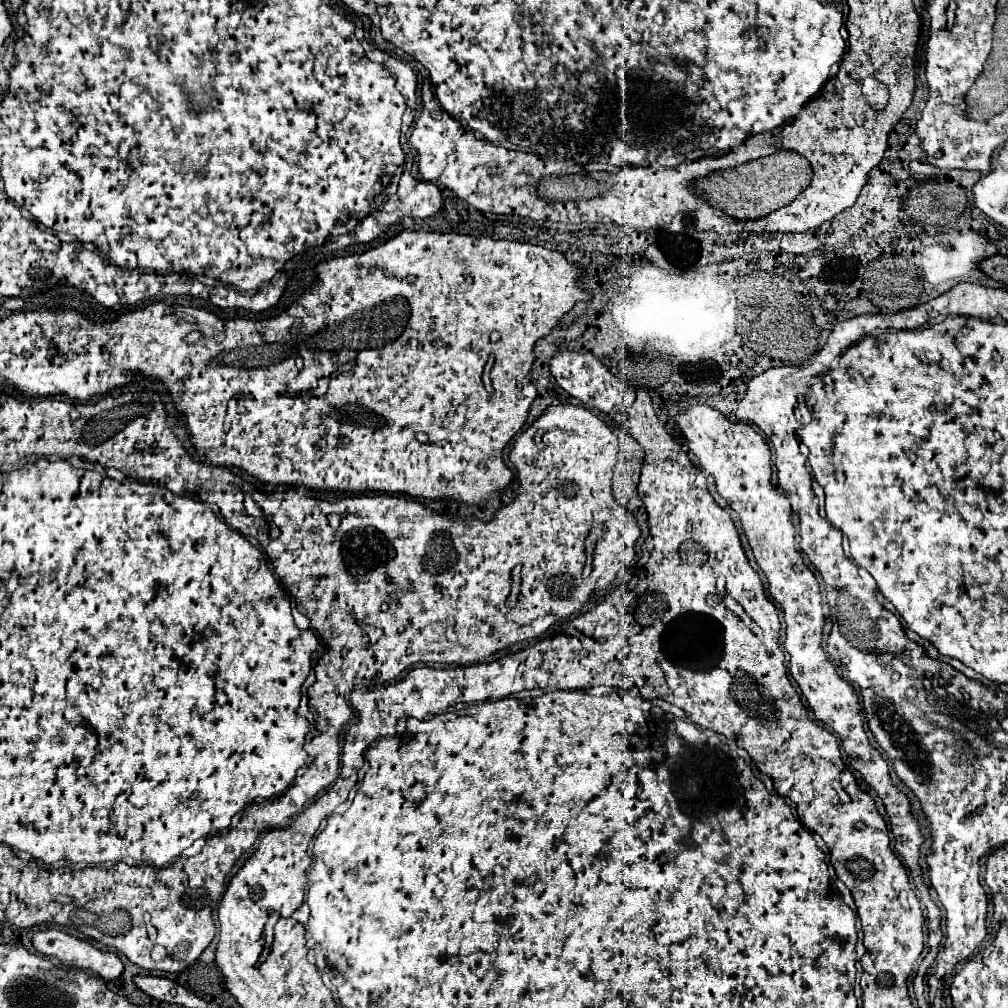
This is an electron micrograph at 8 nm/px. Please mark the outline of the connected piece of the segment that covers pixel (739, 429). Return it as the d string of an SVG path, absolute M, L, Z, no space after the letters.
M707 404L689 406L687 410L683 410L675 416L675 422L677 422L679 432L687 440L689 450L695 452L695 456L699 458L701 468L707 470L715 478L717 492L739 514L743 532L749 540L749 546L753 548L755 560L757 560L759 568L763 570L763 574L767 576L769 594L783 610L783 620L787 624L785 650L791 656L791 660L789 660L791 676L799 684L799 688L801 688L803 696L807 698L807 704L813 710L815 718L821 720L823 724L827 724L841 738L841 746L847 754L847 762L857 772L861 772L865 782L877 792L877 796L885 804L885 810L887 810L889 820L891 820L891 832L893 832L893 838L895 838L895 850L903 858L905 866L911 870L915 886L919 888L919 896L918 892L915 892L915 895L921 903L925 917L923 925L924 948L919 958L920 961L921 958L925 958L922 962L932 962L937 956L943 934L941 931L941 912L939 912L937 904L931 900L929 890L923 884L923 874L921 874L921 868L919 868L919 846L923 844L925 838L921 836L921 828L919 828L917 820L911 816L909 798L893 786L893 782L889 778L887 762L869 744L869 738L867 738L865 728L863 728L861 706L859 706L859 698L857 698L855 688L837 674L835 666L827 660L827 654L821 648L821 632L823 632L821 592L819 592L819 584L817 584L815 574L805 566L801 554L795 550L795 530L791 526L792 511L792 523L796 529L796 535L799 536L799 517L797 514L799 498L797 498L797 504L789 504L788 496L795 496L795 494L785 492L778 486L778 480L776 484L772 483L771 472L773 474L774 471L773 468L771 470L771 456L773 450L767 442L766 436L763 435L763 432L761 434L757 426L743 422L738 418L737 420L729 420L717 408L711 408Z

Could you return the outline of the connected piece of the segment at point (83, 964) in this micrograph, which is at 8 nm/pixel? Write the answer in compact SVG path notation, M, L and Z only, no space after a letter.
M55 928L37 930L31 942L37 952L45 956L53 956L69 968L83 968L83 970L89 968L101 974L105 982L117 980L123 972L123 964L115 952L101 952L99 948L91 946L87 940L71 936L63 930L55 930Z

